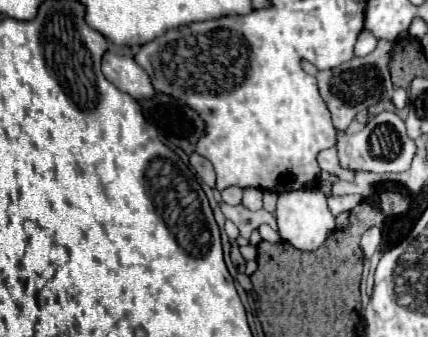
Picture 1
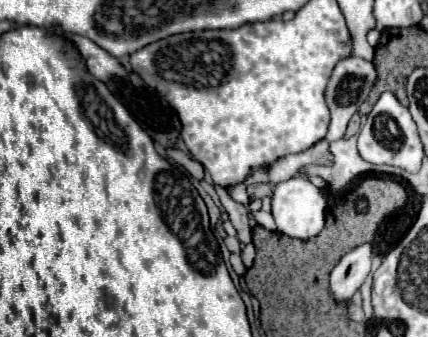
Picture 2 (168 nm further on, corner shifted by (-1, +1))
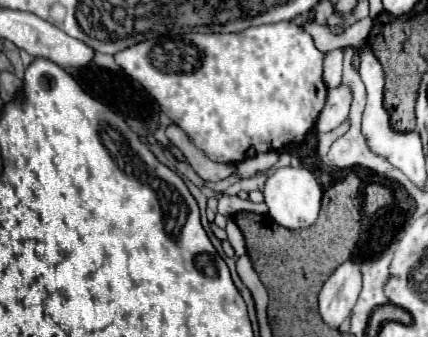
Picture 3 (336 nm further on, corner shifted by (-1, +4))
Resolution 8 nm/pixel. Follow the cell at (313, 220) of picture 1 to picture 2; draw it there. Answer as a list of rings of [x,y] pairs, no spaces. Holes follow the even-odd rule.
[[[294,176],[294,178],[278,182],[274,186],[272,216],[276,220],[278,232],[282,232],[290,238],[300,238],[300,240],[314,238],[316,234],[320,234],[320,230],[324,228],[324,222],[326,222],[326,196],[310,180],[306,180],[302,176]]]

